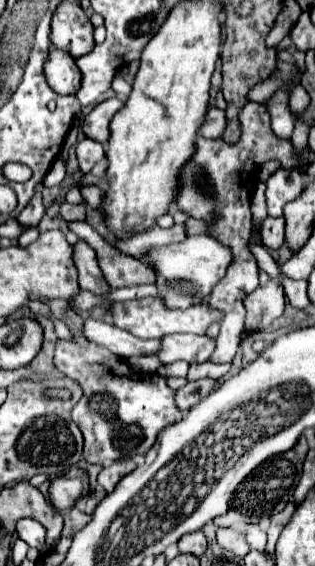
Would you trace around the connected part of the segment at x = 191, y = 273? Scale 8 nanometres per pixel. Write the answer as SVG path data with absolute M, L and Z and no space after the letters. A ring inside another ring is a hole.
M192 235L182 243L174 243L164 249L154 249L150 253L150 259L154 263L154 273L158 275L156 285L166 307L186 309L208 297L214 285L224 277L228 265L234 261L234 255L232 249L218 243L218 239L212 239L208 235Z

